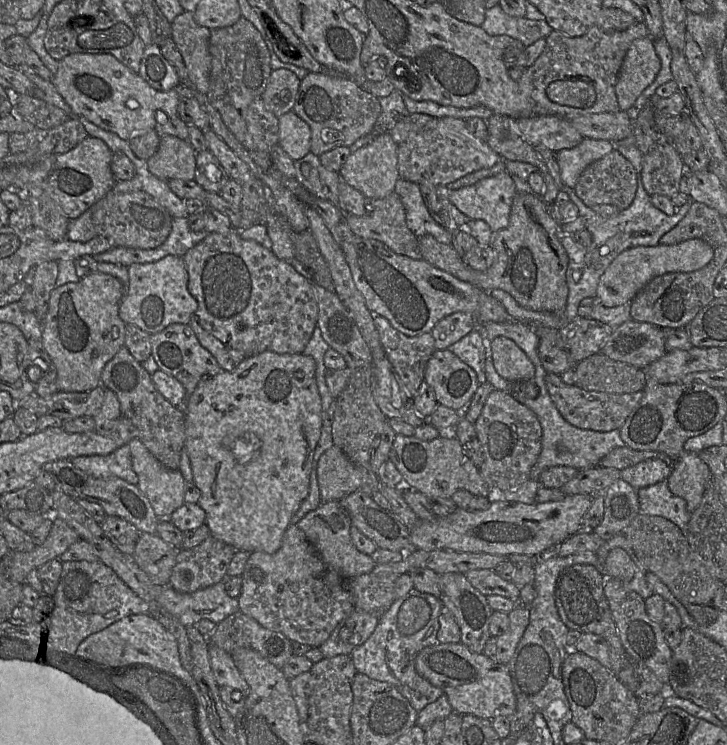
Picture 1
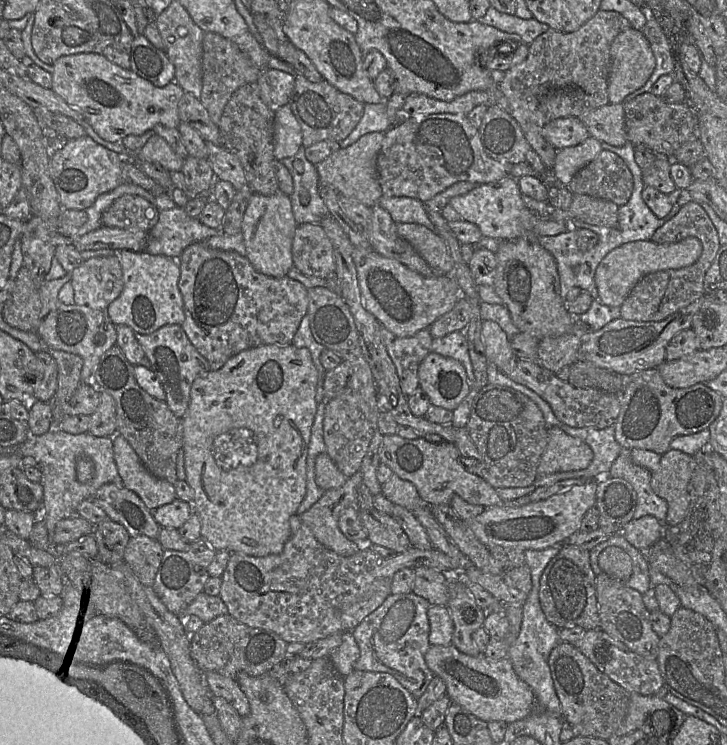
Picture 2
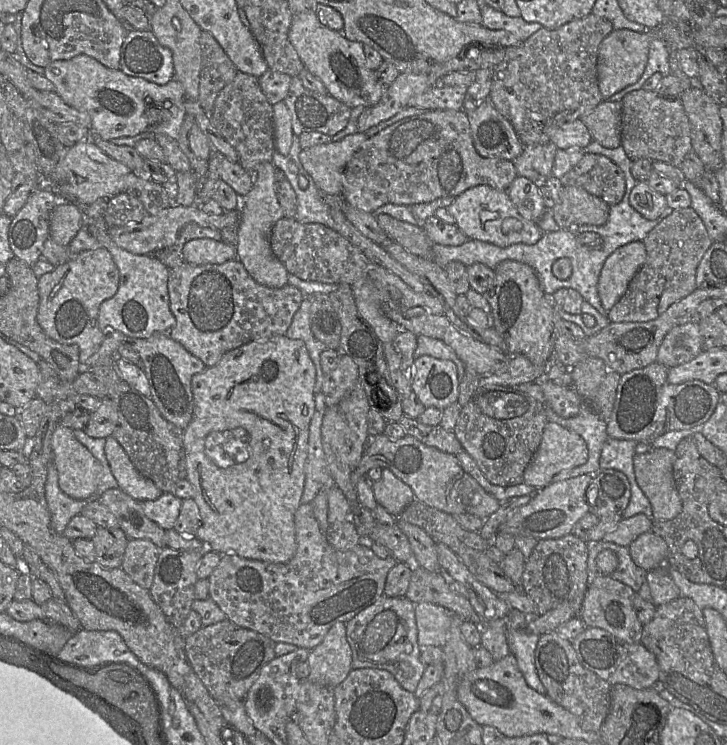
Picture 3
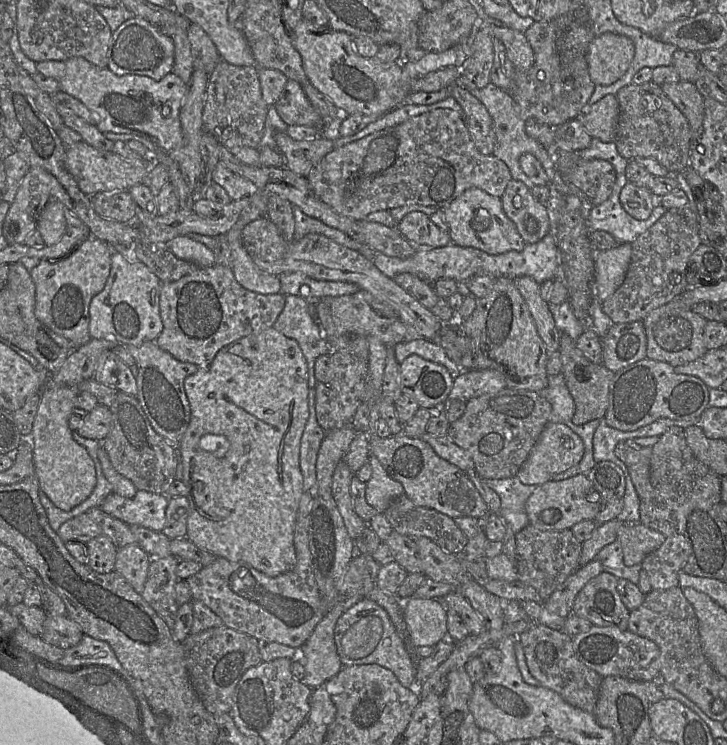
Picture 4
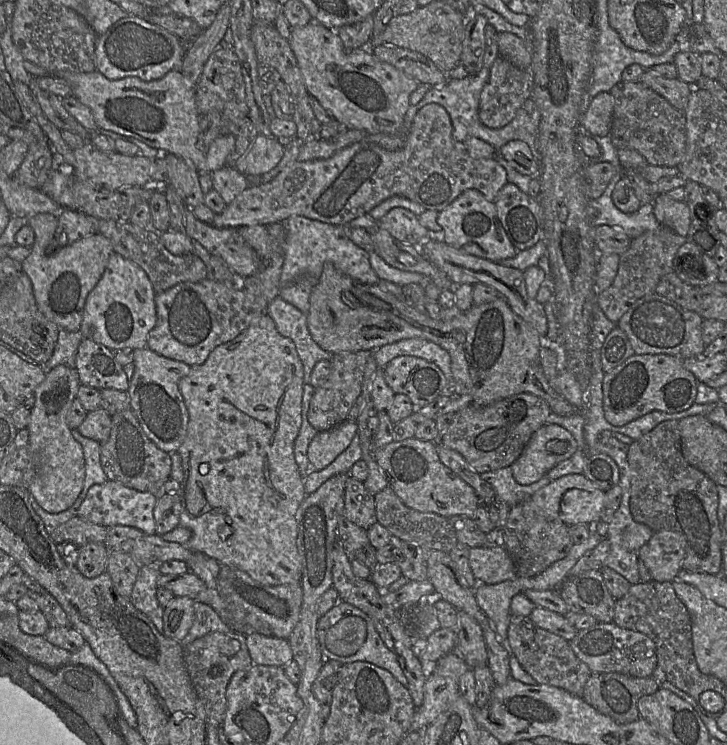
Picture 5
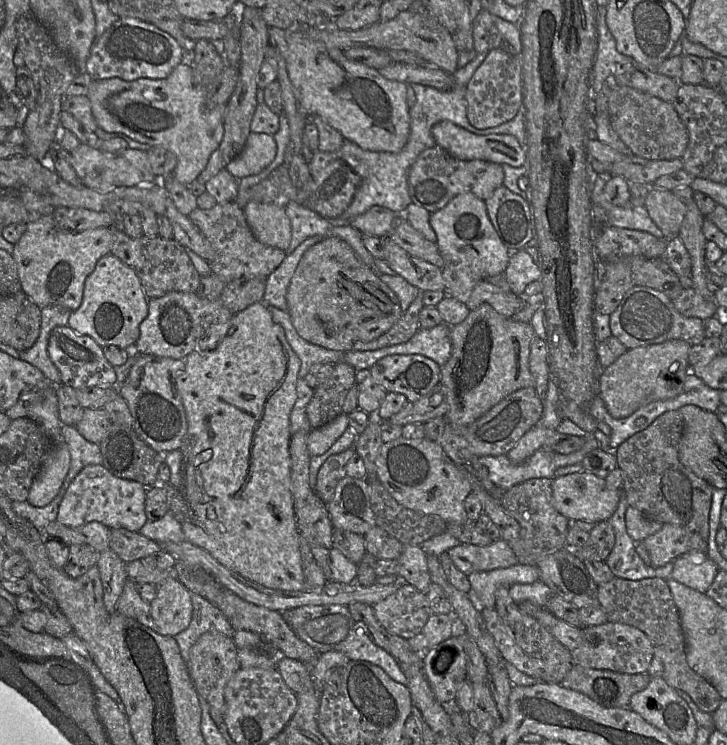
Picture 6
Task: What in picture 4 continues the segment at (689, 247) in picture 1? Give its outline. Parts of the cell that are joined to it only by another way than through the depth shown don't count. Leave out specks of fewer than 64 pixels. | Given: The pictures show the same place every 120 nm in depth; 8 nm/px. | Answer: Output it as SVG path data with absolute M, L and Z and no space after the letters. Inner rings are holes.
M631 243L599 251L595 255L595 298L603 302L623 283L631 261Z

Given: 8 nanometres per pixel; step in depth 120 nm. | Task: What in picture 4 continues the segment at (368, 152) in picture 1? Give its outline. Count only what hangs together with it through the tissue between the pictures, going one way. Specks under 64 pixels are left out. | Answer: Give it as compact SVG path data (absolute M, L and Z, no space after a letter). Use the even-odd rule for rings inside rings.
M276 131L274 139L277 149L284 155L286 168L305 178L320 160L335 149L334 140L321 136L298 141Z

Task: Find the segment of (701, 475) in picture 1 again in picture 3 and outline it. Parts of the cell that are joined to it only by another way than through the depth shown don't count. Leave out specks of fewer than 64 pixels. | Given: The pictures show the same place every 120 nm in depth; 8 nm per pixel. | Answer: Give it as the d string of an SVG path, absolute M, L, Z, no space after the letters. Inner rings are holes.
M652 447L644 453L636 453L633 458L637 483L648 498L654 521L667 521L677 517L682 510L682 502L673 477L675 453L665 448Z

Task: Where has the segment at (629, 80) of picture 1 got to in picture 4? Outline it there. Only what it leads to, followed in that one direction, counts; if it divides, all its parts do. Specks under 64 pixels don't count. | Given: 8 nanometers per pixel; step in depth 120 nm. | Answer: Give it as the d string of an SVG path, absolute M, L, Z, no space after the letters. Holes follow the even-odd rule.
M611 32L596 35L587 49L591 80L601 86L615 83L627 72L634 54L630 38Z

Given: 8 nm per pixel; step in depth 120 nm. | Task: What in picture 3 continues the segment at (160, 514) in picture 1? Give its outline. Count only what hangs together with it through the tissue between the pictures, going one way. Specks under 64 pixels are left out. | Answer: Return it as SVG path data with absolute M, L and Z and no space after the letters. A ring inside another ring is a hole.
M112 436L106 438L105 456L118 488L138 502L153 501L163 493L134 467L121 445Z

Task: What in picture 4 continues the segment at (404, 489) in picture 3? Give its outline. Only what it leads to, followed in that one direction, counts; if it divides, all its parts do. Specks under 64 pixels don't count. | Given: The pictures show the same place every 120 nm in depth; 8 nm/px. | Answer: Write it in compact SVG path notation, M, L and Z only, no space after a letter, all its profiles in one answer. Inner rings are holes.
M369 452L368 464L372 468L372 475L366 482L366 500L379 513L384 513L391 502L404 495L401 483L389 477L378 459Z

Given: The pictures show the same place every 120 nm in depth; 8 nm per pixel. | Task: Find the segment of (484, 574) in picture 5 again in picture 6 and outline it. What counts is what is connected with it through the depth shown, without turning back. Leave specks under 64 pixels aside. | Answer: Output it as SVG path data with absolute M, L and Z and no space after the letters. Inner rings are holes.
M502 539L488 546L460 544L450 548L447 554L454 565L467 576L473 572L508 568L518 563L513 550Z

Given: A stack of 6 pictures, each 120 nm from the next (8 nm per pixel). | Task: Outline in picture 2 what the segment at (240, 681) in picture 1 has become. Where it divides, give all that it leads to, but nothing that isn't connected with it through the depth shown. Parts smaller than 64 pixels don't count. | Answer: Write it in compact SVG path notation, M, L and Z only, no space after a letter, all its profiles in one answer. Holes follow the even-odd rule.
M214 671L204 672L207 685L213 696L227 700L241 717L250 713L250 704L236 678L221 675Z

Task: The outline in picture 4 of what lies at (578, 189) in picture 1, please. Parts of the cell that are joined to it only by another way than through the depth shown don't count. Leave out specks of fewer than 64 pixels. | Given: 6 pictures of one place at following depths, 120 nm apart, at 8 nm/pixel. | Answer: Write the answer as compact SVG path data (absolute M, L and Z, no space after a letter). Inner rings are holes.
M579 159L569 175L562 179L578 188L589 203L598 205L611 196L616 171L613 165L604 159Z

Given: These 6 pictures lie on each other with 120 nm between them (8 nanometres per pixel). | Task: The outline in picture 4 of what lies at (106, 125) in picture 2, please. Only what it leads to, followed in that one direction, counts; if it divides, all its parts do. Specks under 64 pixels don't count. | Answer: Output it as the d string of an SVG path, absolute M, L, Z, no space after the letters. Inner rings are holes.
M82 57L37 62L36 69L44 76L57 80L60 91L80 100L95 115L96 126L102 133L137 135L152 141L163 151L182 146L184 137L180 110L187 94L187 84L175 73L171 72L159 81L141 75L118 76Z

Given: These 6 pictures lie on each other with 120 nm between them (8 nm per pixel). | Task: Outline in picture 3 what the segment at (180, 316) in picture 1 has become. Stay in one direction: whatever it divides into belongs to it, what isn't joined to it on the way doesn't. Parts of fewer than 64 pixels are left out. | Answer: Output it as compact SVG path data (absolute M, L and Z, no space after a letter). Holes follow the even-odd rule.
M101 216L101 222L88 222L90 233L112 255L119 271L119 286L116 294L103 301L99 307L98 324L106 332L119 331L135 338L148 338L155 333L169 333L176 324L176 319L170 309L168 279L170 270L154 255L138 255L117 246L107 233L106 222Z

